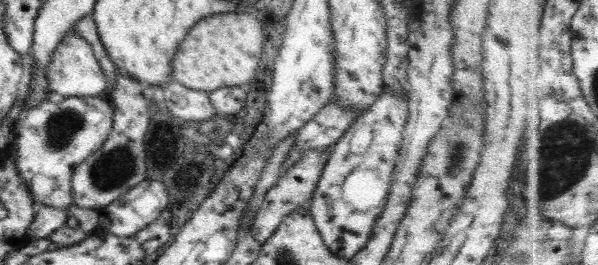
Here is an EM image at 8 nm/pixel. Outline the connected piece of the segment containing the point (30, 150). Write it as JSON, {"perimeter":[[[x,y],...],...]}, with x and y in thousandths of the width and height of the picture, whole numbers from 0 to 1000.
{"perimeter":[[[120,362],[97,389],[77,370],[60,408],[42,415],[27,472],[27,543],[33,558],[30,657],[47,698],[64,657],[90,672],[90,762],[77,762],[75,777],[114,792],[122,774],[119,668],[124,634],[174,543],[187,491],[191,426],[184,377],[156,362]]]}

